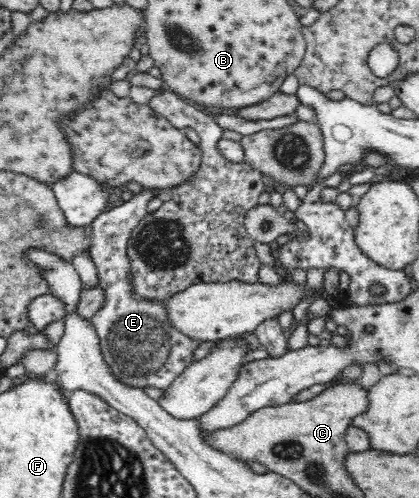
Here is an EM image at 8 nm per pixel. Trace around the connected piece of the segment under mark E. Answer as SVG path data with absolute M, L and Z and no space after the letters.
M143 188L127 202L94 217L90 225L92 237L89 251L98 270L99 284L104 288L105 300L90 322L98 332L106 365L122 383L142 389L154 387L161 392L170 387L191 365L199 341L192 340L171 327L160 301L132 299L127 243L132 230L148 214L149 201L156 198L156 195L157 191Z

